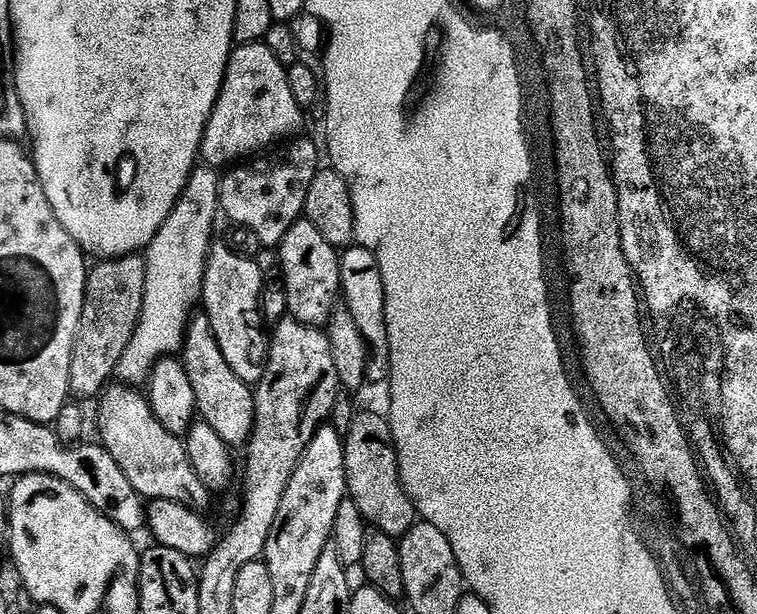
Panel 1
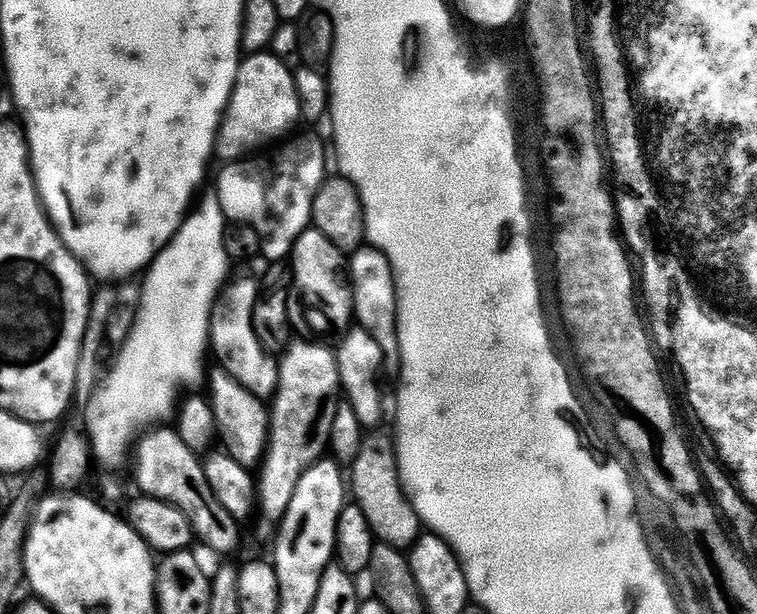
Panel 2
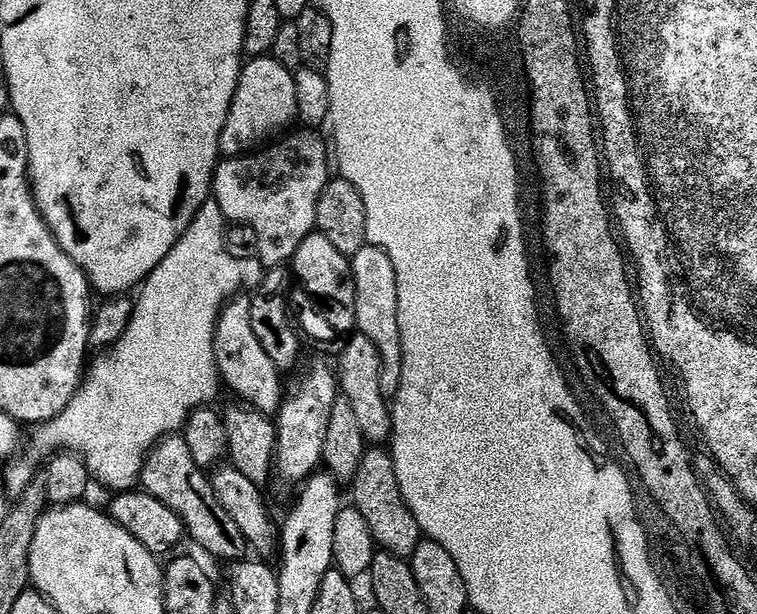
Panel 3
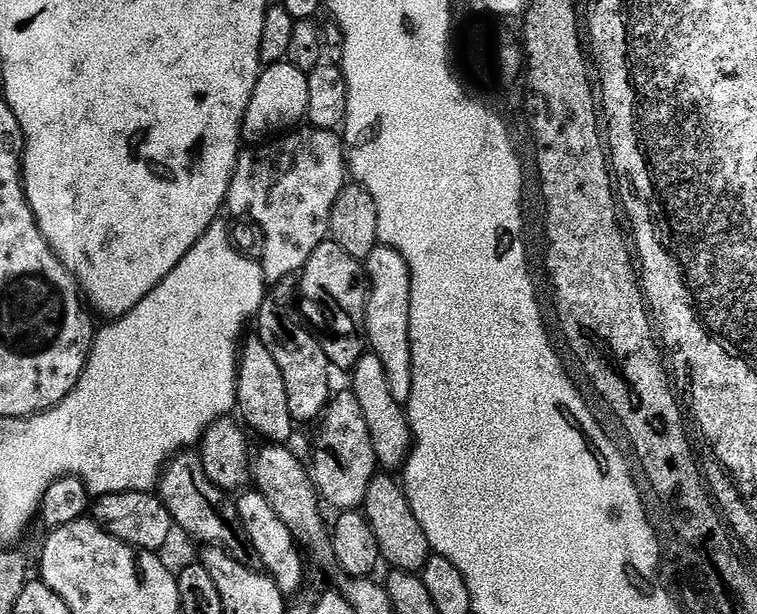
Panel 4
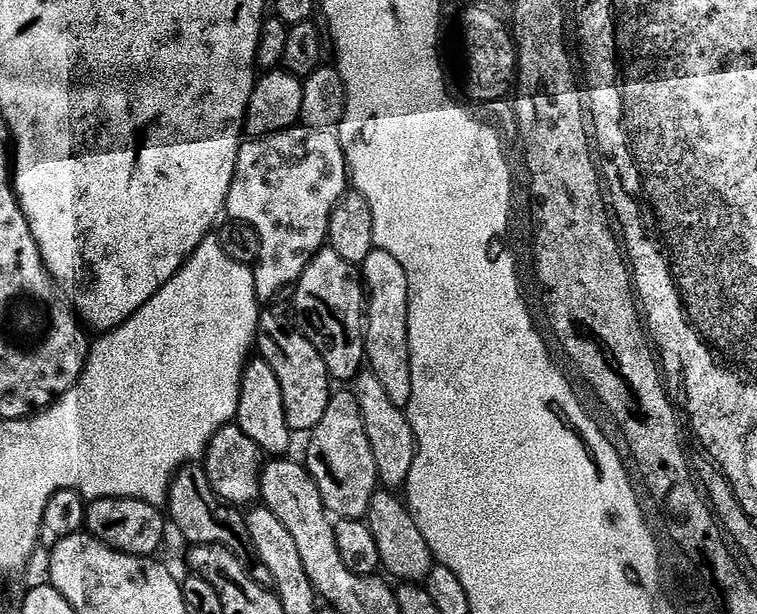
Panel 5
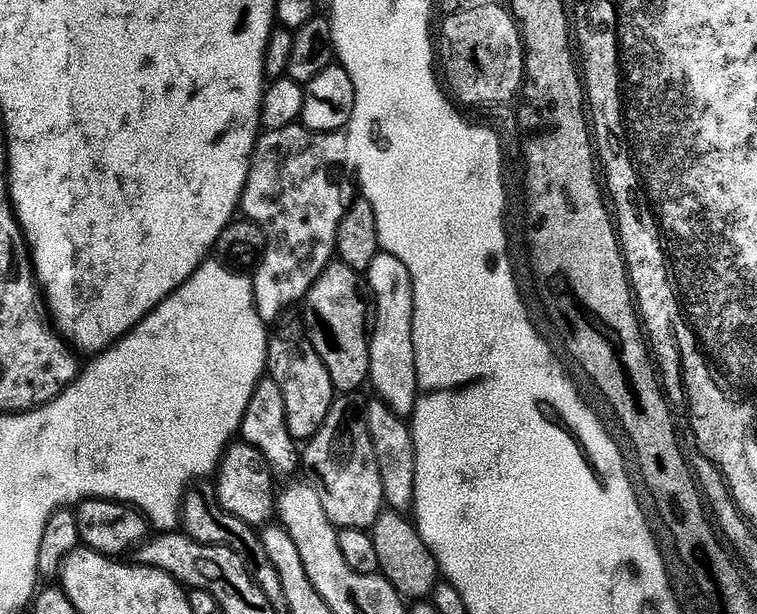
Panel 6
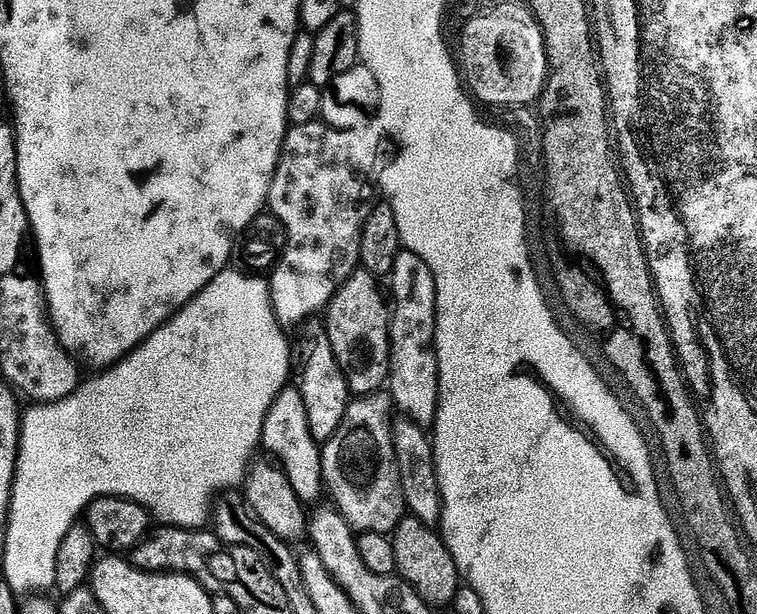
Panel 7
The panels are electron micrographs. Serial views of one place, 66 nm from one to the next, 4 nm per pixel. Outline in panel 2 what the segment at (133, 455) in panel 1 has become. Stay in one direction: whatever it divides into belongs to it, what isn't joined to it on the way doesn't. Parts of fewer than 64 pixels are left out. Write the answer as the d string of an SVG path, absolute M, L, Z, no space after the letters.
M160 426L157 432L148 432L140 440L140 445L134 448L136 450L136 484L139 490L145 496L152 496L156 500L161 500L168 496L168 476L192 476L188 484L184 484L184 513L186 518L192 524L192 531L195 539L201 545L212 547L219 554L226 554L232 551L240 540L241 525L214 498L214 490L210 490L210 482L206 482L204 472L168 472L168 468L196 468L201 457L182 442L182 438L176 431L168 426Z

